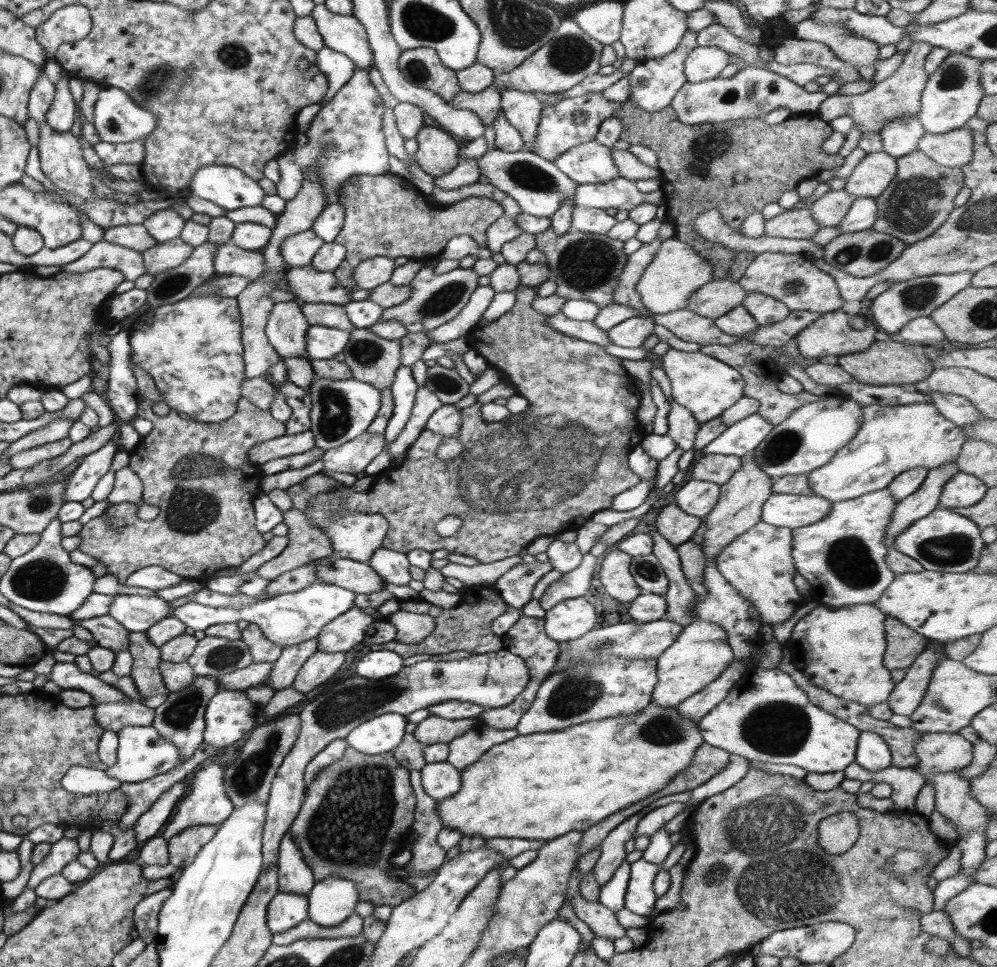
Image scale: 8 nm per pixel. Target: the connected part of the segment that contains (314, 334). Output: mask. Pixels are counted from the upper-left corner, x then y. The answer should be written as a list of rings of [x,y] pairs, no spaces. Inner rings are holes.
[[[310,324],[306,333],[306,350],[312,359],[326,360],[343,352],[351,331]]]

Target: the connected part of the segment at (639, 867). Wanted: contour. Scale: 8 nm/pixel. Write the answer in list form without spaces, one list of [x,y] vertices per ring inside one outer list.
[[[685,827],[681,831],[681,839],[672,847],[672,852],[669,852],[664,862],[640,858],[631,864],[630,880],[625,894],[625,907],[630,912],[648,916],[654,910],[657,901],[654,880],[658,876],[658,871],[660,869],[669,871],[682,858],[687,844],[691,843],[691,836],[686,832]]]

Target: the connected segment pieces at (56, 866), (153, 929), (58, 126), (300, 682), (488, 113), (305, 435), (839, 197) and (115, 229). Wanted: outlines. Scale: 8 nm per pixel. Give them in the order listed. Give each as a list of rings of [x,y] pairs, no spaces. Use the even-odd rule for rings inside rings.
[[[62,837],[52,843],[49,853],[32,869],[26,888],[34,889],[53,874],[61,874],[64,866],[77,860],[80,852],[77,839]]]
[[[164,888],[138,902],[134,908],[133,921],[138,936],[147,945],[157,937],[159,912],[172,890]]]
[[[64,75],[55,84],[54,100],[45,114],[50,129],[58,133],[70,132],[76,120],[77,107],[68,87],[69,79],[69,75]]]
[[[317,651],[304,662],[292,687],[306,694],[324,684],[344,664],[344,657],[345,654],[326,654],[326,652]]]
[[[492,85],[482,92],[460,91],[449,101],[457,109],[471,110],[485,126],[492,125],[501,114],[501,91]]]
[[[310,430],[280,436],[254,445],[249,450],[249,461],[258,467],[269,460],[284,458],[291,454],[302,454],[315,447],[315,438]]]
[[[844,189],[830,190],[808,207],[811,210],[812,218],[815,218],[821,227],[831,227],[840,224],[852,207],[854,200],[854,196],[844,192]]]
[[[143,224],[111,226],[105,229],[103,239],[106,242],[135,250],[140,254],[148,250],[151,246],[156,246],[160,243],[148,234]]]

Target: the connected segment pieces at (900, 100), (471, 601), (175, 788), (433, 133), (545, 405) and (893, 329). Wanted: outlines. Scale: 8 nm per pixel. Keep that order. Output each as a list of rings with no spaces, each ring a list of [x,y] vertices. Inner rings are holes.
[[[913,42],[902,56],[900,66],[886,80],[875,83],[868,91],[856,95],[830,95],[826,97],[817,110],[818,116],[824,122],[831,122],[835,118],[848,115],[854,125],[858,126],[861,136],[864,134],[880,134],[880,130],[888,122],[898,118],[914,118],[921,107],[921,94],[927,83],[927,72],[924,70],[925,58],[932,46],[927,42]]]
[[[493,593],[487,596],[462,594],[461,602],[455,608],[448,608],[446,610],[438,608],[434,604],[424,602],[420,598],[408,599],[407,601],[400,602],[400,610],[416,614],[428,614],[428,616],[436,621],[434,631],[422,643],[417,643],[416,645],[398,643],[394,639],[381,645],[370,645],[371,651],[390,650],[404,659],[420,654],[448,654],[458,650],[464,650],[474,655],[499,652],[501,649],[504,649],[504,642],[502,642],[501,636],[496,636],[490,629],[492,622],[508,610],[507,604],[504,603],[504,600],[498,594]]]
[[[176,782],[138,818],[133,825],[137,842],[144,842],[150,837],[158,835],[158,830],[169,822],[175,807],[182,800],[184,792],[186,792],[184,782]]]
[[[424,126],[416,135],[418,151],[414,161],[433,177],[450,173],[458,164],[459,147],[448,133],[439,128]]]
[[[520,286],[515,290],[516,300],[514,306],[508,310],[508,312],[501,314],[496,320],[488,322],[483,316],[476,323],[476,326],[467,334],[466,339],[468,346],[472,350],[477,350],[478,354],[481,354],[494,368],[497,368],[502,374],[503,378],[516,390],[516,394],[522,396],[530,403],[528,410],[510,415],[508,418],[504,418],[501,422],[488,423],[481,417],[480,403],[476,402],[473,406],[468,406],[461,410],[462,424],[459,430],[459,440],[463,443],[463,449],[460,454],[457,454],[455,459],[445,463],[437,457],[437,448],[443,443],[443,436],[441,434],[432,432],[431,430],[424,429],[418,438],[412,443],[412,446],[407,450],[406,457],[402,464],[392,465],[390,468],[383,468],[378,470],[378,477],[375,480],[374,486],[370,489],[370,492],[358,492],[353,487],[343,485],[335,479],[332,479],[324,473],[316,473],[308,478],[302,480],[290,488],[285,488],[286,494],[290,496],[293,502],[293,507],[296,510],[303,511],[311,501],[311,498],[318,493],[340,493],[341,503],[345,511],[351,513],[364,513],[364,514],[381,514],[389,522],[389,527],[384,537],[382,547],[386,547],[396,552],[403,552],[406,554],[409,550],[422,549],[428,552],[434,552],[434,550],[448,550],[450,553],[463,554],[464,556],[471,556],[477,558],[480,563],[494,562],[509,556],[516,556],[519,552],[526,548],[532,540],[536,537],[558,535],[566,530],[577,530],[587,520],[590,520],[595,512],[605,508],[612,508],[612,499],[617,494],[628,490],[631,486],[638,484],[641,479],[637,474],[634,474],[628,466],[629,452],[645,437],[642,423],[637,419],[636,411],[640,407],[641,393],[635,384],[636,380],[628,371],[622,366],[622,359],[616,356],[612,356],[605,351],[605,347],[586,342],[585,340],[578,340],[565,334],[560,334],[557,330],[554,330],[550,323],[547,321],[547,315],[537,311],[532,303],[537,297],[536,288]],[[598,436],[610,436],[610,444],[604,440],[604,438],[598,438]],[[453,514],[462,519],[462,526],[460,530],[457,530],[452,536],[444,538],[440,536],[435,529],[435,524],[438,524],[445,516]]]
[[[972,273],[933,274],[893,283],[886,291],[871,300],[872,320],[877,328],[895,334],[916,317],[929,317],[933,310],[948,302],[955,294],[971,286]]]

